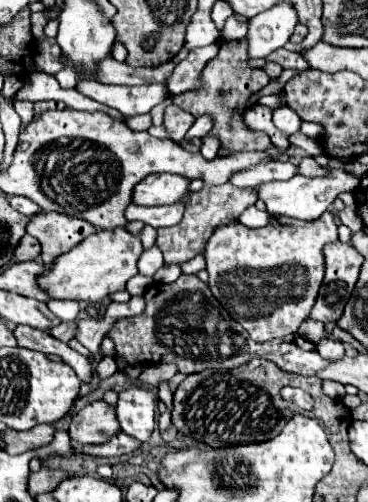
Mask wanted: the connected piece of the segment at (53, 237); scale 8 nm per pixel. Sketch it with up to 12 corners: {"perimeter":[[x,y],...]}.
{"perimeter":[[45,210],[27,234],[51,264],[93,232],[85,220]]}

